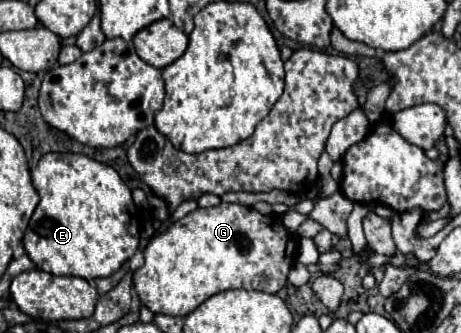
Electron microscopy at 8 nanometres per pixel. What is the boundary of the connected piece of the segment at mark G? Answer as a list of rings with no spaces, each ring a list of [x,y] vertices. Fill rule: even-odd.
[[[218,204],[210,208],[196,208],[184,218],[176,220],[166,232],[158,234],[144,248],[144,264],[134,272],[134,290],[138,292],[140,302],[154,314],[168,316],[188,316],[210,296],[230,290],[260,290],[276,294],[286,286],[288,272],[294,262],[298,240],[290,234],[278,216],[264,216],[254,208],[242,204]]]

